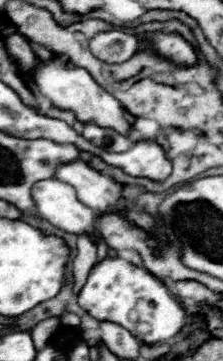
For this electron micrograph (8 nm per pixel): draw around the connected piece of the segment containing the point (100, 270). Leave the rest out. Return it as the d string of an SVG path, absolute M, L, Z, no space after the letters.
M107 257L91 269L83 291L79 293L79 305L99 321L107 319L123 325L133 337L147 345L169 343L183 329L187 319L183 307L169 295L161 279L121 257Z

